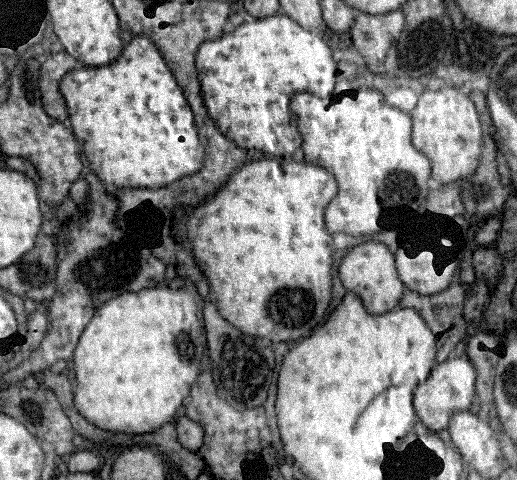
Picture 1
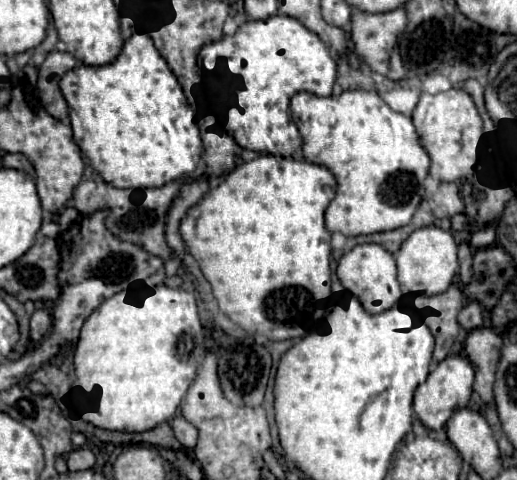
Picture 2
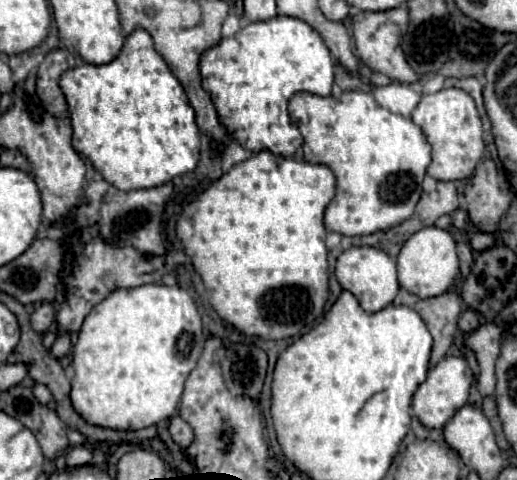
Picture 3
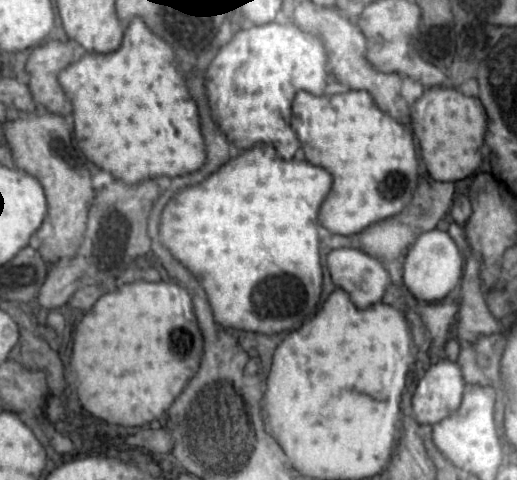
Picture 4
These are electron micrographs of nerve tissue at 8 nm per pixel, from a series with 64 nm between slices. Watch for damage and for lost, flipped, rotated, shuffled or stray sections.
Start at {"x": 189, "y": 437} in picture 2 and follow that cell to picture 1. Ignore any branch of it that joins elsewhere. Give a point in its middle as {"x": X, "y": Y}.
{"x": 190, "y": 435}

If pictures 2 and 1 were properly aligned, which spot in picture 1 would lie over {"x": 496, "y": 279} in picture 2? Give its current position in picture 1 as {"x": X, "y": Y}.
{"x": 496, "y": 279}

